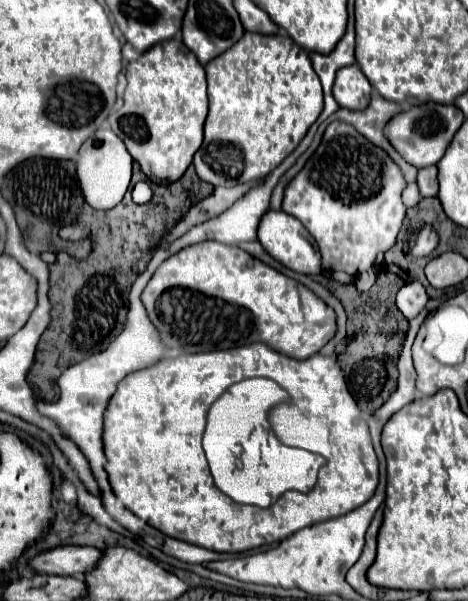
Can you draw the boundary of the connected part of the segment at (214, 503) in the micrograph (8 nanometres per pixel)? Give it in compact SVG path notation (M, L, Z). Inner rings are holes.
M252 343L248 347L234 347L232 351L210 351L162 359L156 367L132 373L128 375L128 379L124 379L124 383L120 383L116 395L112 397L112 403L108 405L104 423L106 471L120 503L158 531L174 539L190 541L214 551L240 553L262 545L278 543L304 527L354 511L356 507L364 505L378 487L378 457L372 447L368 423L362 419L356 399L348 391L344 371L336 363L336 357L312 355L306 361L298 361L270 349L264 343ZM248 377L268 377L280 383L292 395L292 403L286 407L278 407L272 415L272 427L276 429L278 439L290 447L300 447L328 459L328 463L320 469L318 483L310 491L310 495L288 491L268 511L232 503L232 499L220 493L212 483L212 475L208 471L208 463L202 451L202 433L208 407L232 383Z

